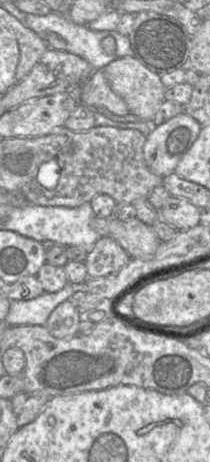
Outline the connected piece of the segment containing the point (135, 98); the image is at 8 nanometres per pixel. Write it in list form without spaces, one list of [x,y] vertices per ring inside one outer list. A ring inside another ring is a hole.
[[[135,57],[118,58],[101,69],[111,89],[123,99],[130,113],[144,121],[153,121],[155,113],[165,101],[166,87],[160,75],[150,71]]]

